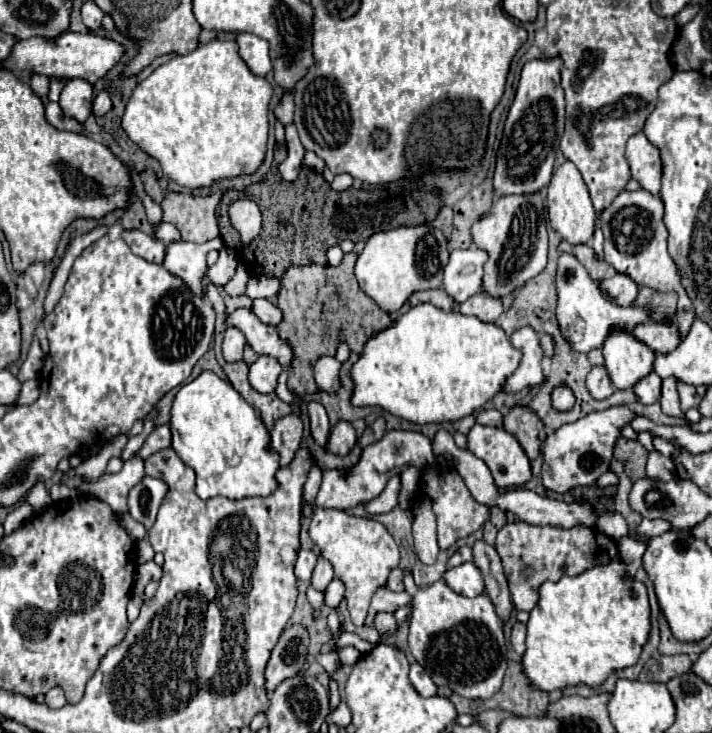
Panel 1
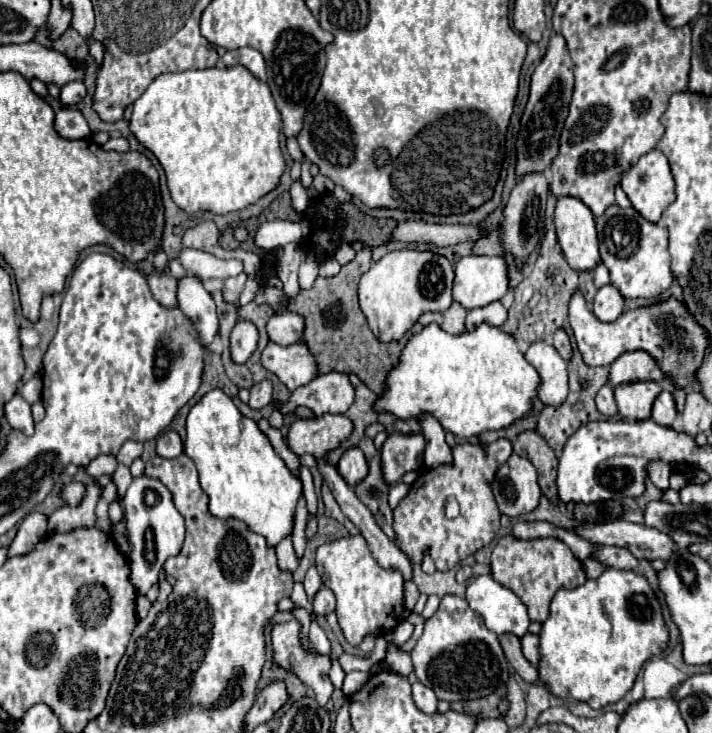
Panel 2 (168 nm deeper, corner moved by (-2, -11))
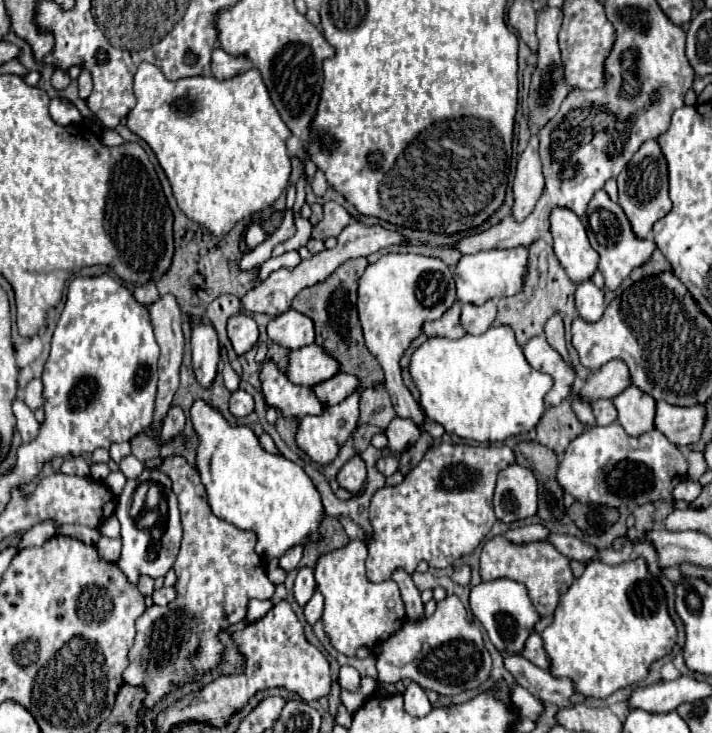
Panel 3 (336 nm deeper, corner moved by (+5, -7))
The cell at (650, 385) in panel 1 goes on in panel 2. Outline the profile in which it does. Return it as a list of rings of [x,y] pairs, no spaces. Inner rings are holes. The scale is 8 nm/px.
[[[662,391],[658,395],[658,399],[654,401],[652,421],[656,421],[658,425],[664,425],[664,427],[672,427],[676,415],[678,415],[678,411],[676,411],[676,403],[674,403],[672,393],[670,391]]]

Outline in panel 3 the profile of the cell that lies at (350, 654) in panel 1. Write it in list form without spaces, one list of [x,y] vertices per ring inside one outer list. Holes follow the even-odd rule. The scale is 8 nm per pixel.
[[[343,665],[341,671],[339,671],[339,685],[343,689],[349,689],[349,691],[357,691],[359,689],[359,671],[349,667],[349,665]]]

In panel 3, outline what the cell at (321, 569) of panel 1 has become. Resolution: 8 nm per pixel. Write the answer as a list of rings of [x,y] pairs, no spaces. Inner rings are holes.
[[[315,591],[313,597],[309,599],[309,603],[305,605],[305,619],[313,625],[315,621],[321,619],[321,613],[323,613],[323,595],[319,591]]]

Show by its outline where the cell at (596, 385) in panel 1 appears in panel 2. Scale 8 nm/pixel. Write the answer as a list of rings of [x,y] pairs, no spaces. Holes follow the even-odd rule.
[[[604,385],[604,387],[598,391],[598,395],[596,395],[596,407],[598,407],[598,411],[600,411],[602,415],[606,415],[606,417],[614,417],[614,415],[618,413],[616,401],[614,401],[614,391],[612,391],[610,385]]]

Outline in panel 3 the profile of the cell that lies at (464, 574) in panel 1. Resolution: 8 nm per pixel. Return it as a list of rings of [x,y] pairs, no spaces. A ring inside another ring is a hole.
[[[495,579],[495,581],[481,581],[479,585],[471,587],[469,593],[469,607],[475,619],[485,627],[489,639],[493,645],[509,653],[521,653],[521,647],[525,645],[525,639],[533,633],[533,625],[539,621],[539,615],[535,613],[527,591],[521,583],[509,581],[509,579]]]

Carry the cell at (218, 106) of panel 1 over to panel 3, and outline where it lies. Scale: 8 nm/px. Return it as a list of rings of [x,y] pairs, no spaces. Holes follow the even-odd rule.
[[[141,63],[135,73],[133,91],[137,105],[127,115],[127,127],[153,149],[173,187],[179,209],[213,235],[225,235],[239,219],[267,209],[285,191],[291,173],[285,139],[291,133],[271,103],[257,69],[249,69],[231,79],[197,75],[171,81],[153,63]]]

